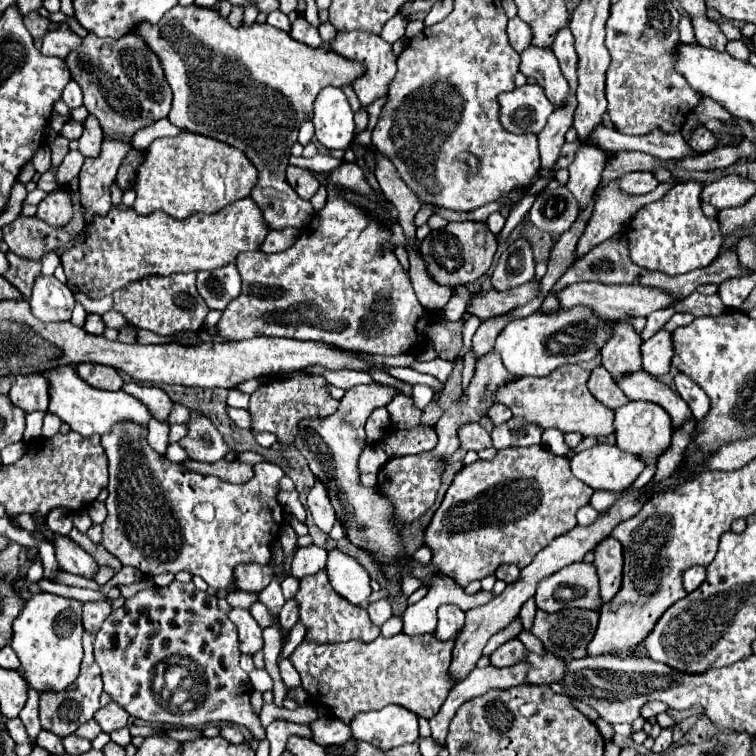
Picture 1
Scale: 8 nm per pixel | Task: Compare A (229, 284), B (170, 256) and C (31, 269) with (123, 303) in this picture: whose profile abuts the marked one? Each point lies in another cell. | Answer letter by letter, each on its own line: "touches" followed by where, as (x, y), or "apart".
A: touches (200, 294)
B: touches (151, 275)
C: apart

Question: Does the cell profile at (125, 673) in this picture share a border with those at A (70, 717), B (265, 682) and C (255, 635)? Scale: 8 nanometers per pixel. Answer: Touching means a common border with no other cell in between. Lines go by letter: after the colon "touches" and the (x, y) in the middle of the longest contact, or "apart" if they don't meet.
A: touches (97, 664)
B: touches (250, 681)
C: touches (235, 630)

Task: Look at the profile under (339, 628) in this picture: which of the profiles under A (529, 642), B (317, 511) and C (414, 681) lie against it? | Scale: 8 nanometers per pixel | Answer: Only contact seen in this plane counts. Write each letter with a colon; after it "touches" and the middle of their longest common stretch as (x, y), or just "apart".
A: apart
B: apart
C: touches (342, 641)

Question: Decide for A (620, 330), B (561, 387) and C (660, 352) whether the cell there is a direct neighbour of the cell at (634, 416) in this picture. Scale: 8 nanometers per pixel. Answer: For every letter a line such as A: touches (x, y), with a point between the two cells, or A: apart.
A: apart
B: touches (613, 422)
C: apart

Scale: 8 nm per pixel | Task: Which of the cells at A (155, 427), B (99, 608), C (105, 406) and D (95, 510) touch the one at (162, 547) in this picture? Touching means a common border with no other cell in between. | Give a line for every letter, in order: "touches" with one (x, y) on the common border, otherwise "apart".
A: touches (150, 446)
B: apart
C: touches (124, 421)
D: touches (106, 513)

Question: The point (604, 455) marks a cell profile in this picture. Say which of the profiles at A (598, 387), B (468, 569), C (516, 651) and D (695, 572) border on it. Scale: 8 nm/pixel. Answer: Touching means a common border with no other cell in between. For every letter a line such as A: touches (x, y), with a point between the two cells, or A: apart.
A: apart
B: touches (578, 478)
C: apart
D: apart

